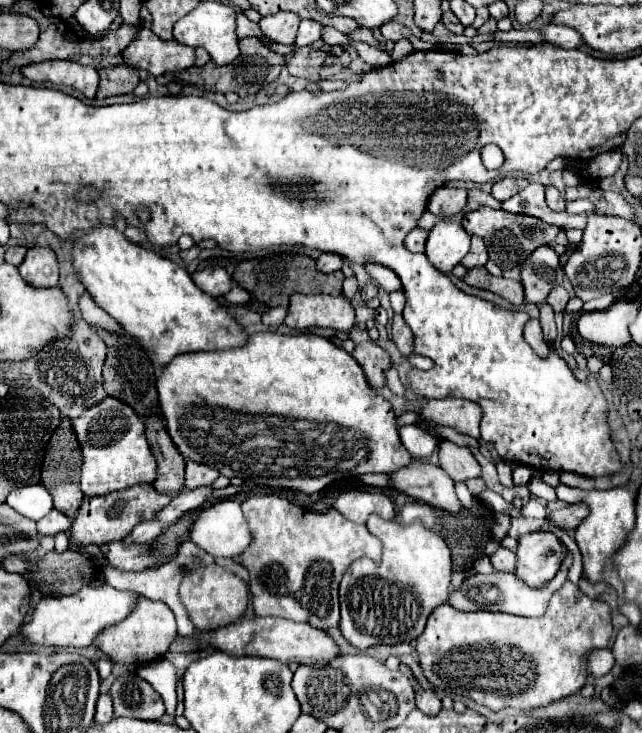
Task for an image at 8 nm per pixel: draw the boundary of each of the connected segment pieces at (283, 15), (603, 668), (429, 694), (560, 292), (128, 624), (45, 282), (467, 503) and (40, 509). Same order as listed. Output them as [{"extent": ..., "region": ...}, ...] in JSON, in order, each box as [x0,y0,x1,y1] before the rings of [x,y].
[{"extent":[259,12,301,44],"region":[[[277,12],[261,18],[259,26],[269,40],[275,40],[279,44],[293,44],[299,22],[301,18],[295,12]]]},{"extent":[587,648,615,678],"region":[[[607,648],[593,650],[593,654],[587,658],[587,668],[593,678],[605,676],[613,668],[613,664],[615,664],[615,658],[613,658],[611,650],[607,650]]]},{"extent":[415,690,441,716],"region":[[[417,690],[415,702],[417,702],[417,708],[429,716],[437,714],[441,710],[441,700],[437,698],[437,694],[433,690]]]},{"extent":[547,286,569,312],"region":[[[555,286],[555,288],[549,292],[549,296],[547,296],[547,304],[549,304],[555,312],[563,312],[563,308],[567,306],[567,302],[569,302],[569,294],[567,294],[567,290],[565,290],[563,286]]]},{"extent":[93,596,177,664],"region":[[[141,596],[133,612],[129,612],[125,620],[101,630],[101,634],[97,634],[97,640],[93,644],[117,664],[147,664],[153,662],[155,658],[161,658],[175,638],[177,626],[171,608],[165,602],[153,602]]]},{"extent":[19,246,59,288],"region":[[[49,246],[29,248],[23,264],[19,266],[19,272],[31,286],[53,288],[59,280],[57,256]]]},{"extent":[455,482,475,508],"region":[[[455,482],[455,488],[457,488],[457,498],[461,500],[461,504],[463,504],[465,508],[473,508],[475,498],[473,498],[473,494],[467,490],[467,486],[465,486],[463,482]]]},{"extent":[7,484,53,522],"region":[[[41,484],[21,486],[7,496],[7,504],[17,512],[21,512],[23,516],[29,516],[31,520],[37,522],[53,508],[53,498]]]}]

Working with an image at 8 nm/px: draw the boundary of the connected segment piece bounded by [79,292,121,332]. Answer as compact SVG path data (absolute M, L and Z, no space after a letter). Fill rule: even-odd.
M83 292L79 298L79 310L83 314L83 318L93 326L93 324L101 324L101 328L109 328L111 332L121 332L119 324L107 316L105 310L101 310L89 296L89 292Z

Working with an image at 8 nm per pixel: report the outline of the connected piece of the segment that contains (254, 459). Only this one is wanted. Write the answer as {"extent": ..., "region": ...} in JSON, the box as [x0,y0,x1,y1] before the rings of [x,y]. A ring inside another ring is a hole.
{"extent":[157,332,411,494],"region":[[[261,332],[249,336],[249,342],[241,348],[229,348],[229,350],[213,350],[213,352],[189,352],[179,354],[175,360],[171,360],[169,366],[163,368],[159,380],[157,380],[157,392],[163,416],[167,420],[169,436],[173,438],[179,452],[193,462],[209,464],[217,468],[223,476],[233,478],[239,476],[247,484],[259,484],[259,486],[273,486],[273,488],[291,488],[305,494],[313,494],[323,490],[329,484],[329,476],[333,474],[367,474],[367,472],[395,472],[397,468],[403,468],[411,462],[411,454],[401,444],[399,432],[397,432],[397,420],[391,408],[391,402],[387,402],[383,396],[379,396],[367,382],[363,368],[359,362],[347,354],[343,348],[335,346],[331,340],[315,334],[303,334],[303,336],[285,336],[279,332]]]}

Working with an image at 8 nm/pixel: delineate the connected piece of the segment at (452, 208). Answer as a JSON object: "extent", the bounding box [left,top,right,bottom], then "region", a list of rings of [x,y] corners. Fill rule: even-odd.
{"extent":[427,186,467,218],"region":[[[441,186],[429,196],[427,208],[429,208],[429,212],[433,212],[437,216],[447,218],[447,216],[453,216],[453,214],[461,212],[465,208],[465,202],[467,202],[467,192],[465,190]]]}

